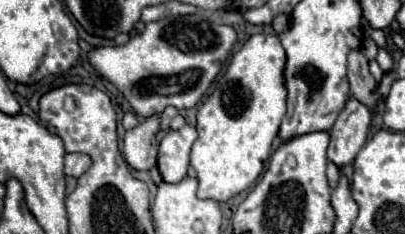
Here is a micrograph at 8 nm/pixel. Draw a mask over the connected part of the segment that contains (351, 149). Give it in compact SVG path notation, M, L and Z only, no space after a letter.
M351 97L329 131L331 143L327 149L327 159L335 163L339 169L351 165L355 155L367 141L369 123L371 111Z

